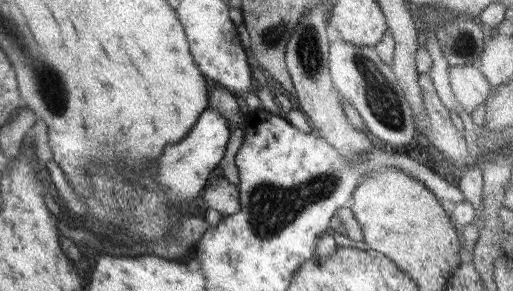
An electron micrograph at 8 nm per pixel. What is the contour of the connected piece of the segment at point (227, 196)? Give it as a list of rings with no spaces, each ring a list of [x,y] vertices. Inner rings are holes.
[[[213,174],[201,192],[208,208],[214,208],[227,216],[237,213],[240,209],[238,186],[225,177],[214,177]]]

